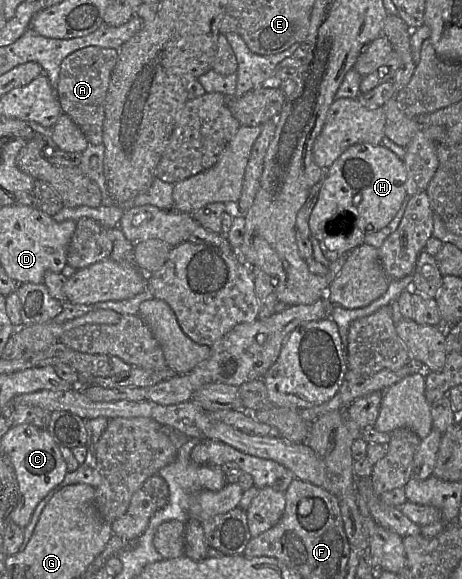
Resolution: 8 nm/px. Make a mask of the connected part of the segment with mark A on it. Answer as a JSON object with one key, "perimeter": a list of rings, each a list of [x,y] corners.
{"perimeter":[[[88,46],[71,53],[61,63],[57,97],[62,113],[73,120],[93,145],[103,141],[105,99],[117,58],[117,49]]]}

